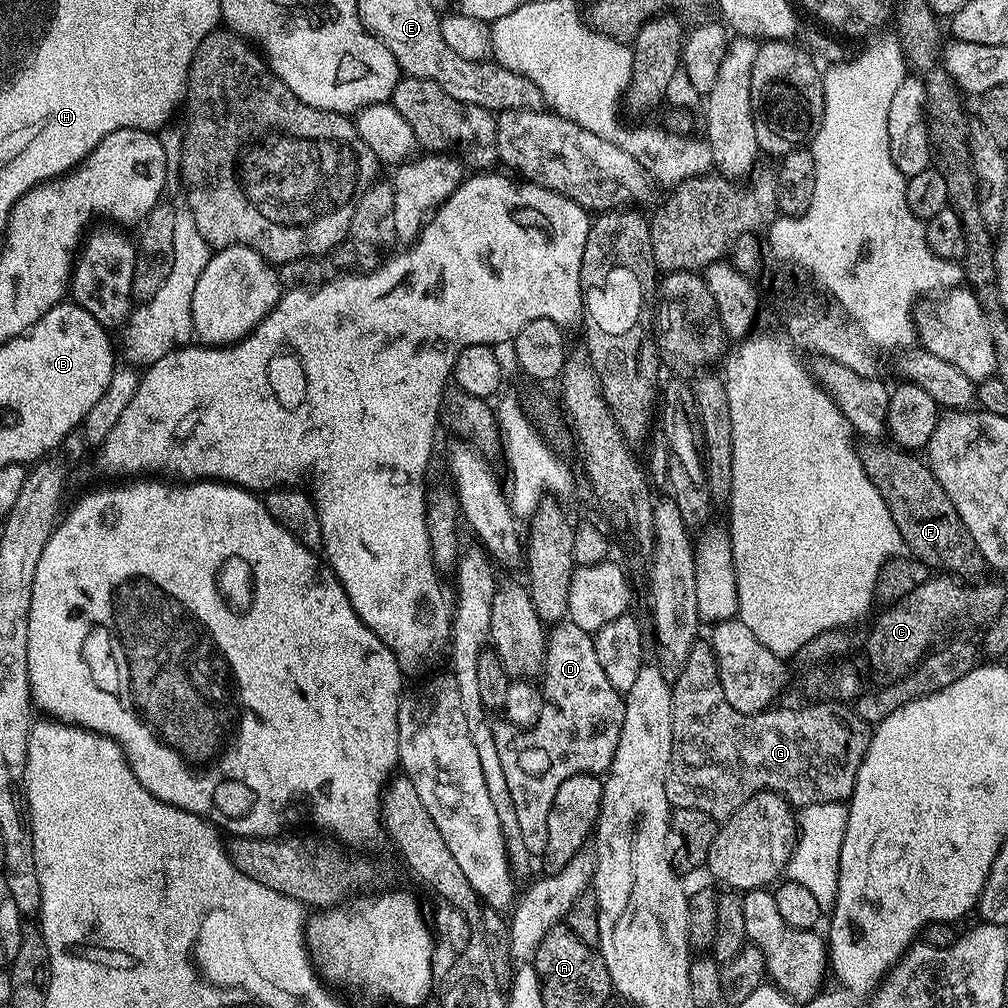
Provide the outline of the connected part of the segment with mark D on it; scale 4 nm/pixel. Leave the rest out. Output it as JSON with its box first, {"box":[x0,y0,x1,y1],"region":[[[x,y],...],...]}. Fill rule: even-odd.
{"box":[494,618,624,858],"region":[[[565,618],[547,633],[546,639],[548,649],[544,655],[542,673],[542,691],[545,697],[541,716],[536,724],[527,730],[518,730],[509,722],[501,722],[500,725],[497,723],[494,728],[498,754],[503,758],[504,766],[508,770],[510,798],[514,798],[514,810],[518,810],[522,842],[526,842],[526,850],[533,858],[543,857],[546,850],[550,808],[558,788],[571,775],[607,773],[614,758],[614,750],[618,750],[618,738],[622,734],[624,721],[624,696],[617,688],[610,686],[606,670],[602,670],[602,662],[598,662],[593,633],[582,630],[582,626],[574,626],[572,620]]]}

